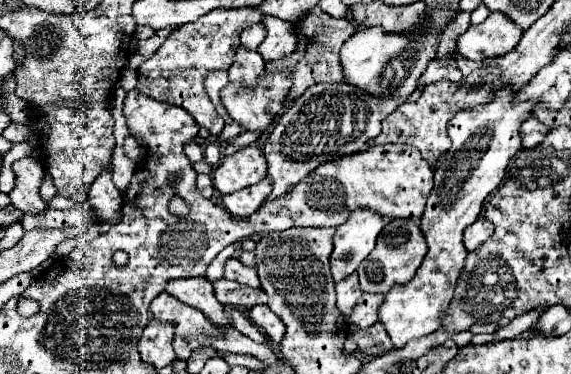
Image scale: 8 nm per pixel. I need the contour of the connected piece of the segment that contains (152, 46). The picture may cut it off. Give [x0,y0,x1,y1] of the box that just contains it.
[138,27,172,59]

